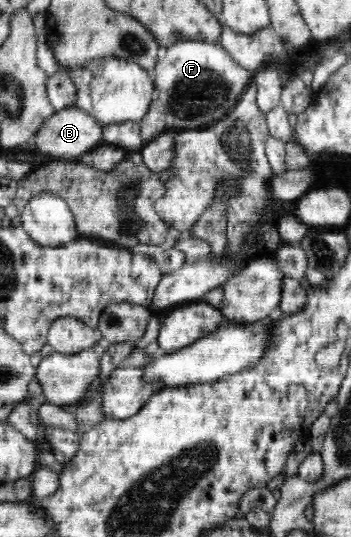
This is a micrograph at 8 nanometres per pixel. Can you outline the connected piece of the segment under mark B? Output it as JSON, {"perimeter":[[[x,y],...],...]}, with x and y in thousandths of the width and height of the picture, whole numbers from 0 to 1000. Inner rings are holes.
{"perimeter":[[[208,197],[145,214],[100,251],[100,268],[111,268],[123,281],[128,276],[145,279],[145,291],[160,298],[219,298],[219,292],[239,283],[256,283],[268,274],[288,270],[291,238],[291,233],[265,216]]]}

